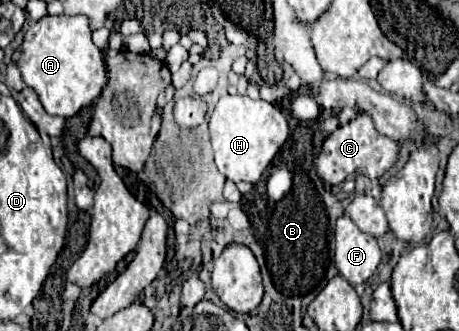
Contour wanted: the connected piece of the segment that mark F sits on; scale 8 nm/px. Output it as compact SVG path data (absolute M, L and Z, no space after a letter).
M339 217L335 226L336 247L333 262L351 285L365 283L377 269L381 251L377 239L359 231L359 227L347 217Z

